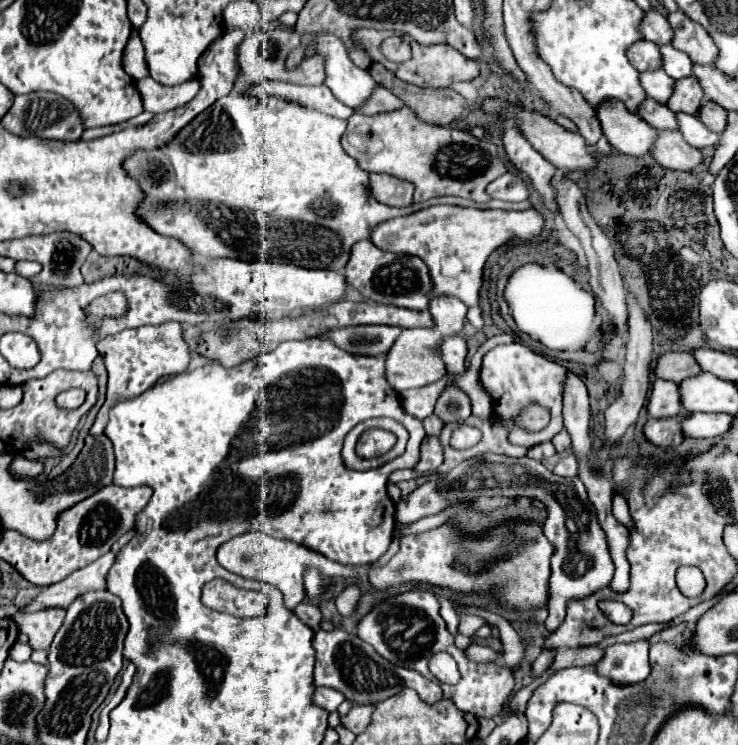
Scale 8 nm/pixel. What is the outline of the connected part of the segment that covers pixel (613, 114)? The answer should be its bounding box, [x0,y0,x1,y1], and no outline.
[598,101,656,155]

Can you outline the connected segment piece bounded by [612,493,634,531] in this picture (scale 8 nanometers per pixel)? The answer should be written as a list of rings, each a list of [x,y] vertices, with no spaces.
[[[616,493],[616,495],[614,495],[614,499],[612,499],[612,513],[614,513],[614,517],[616,517],[622,525],[626,525],[630,531],[634,529],[632,517],[630,517],[630,513],[628,513],[628,503],[626,503],[626,499],[622,497],[622,493]]]

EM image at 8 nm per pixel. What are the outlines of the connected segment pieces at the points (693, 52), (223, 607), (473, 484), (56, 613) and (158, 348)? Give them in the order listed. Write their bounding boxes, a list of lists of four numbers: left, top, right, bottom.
[[668,9,718,65],[202,581,266,617],[396,455,614,631],[12,609,64,649],[89,321,190,436]]

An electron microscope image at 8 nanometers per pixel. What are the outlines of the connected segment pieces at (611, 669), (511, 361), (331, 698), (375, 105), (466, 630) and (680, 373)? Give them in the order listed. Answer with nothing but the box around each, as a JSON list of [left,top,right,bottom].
[[596,639,650,685],[480,343,566,447],[312,687,344,713],[356,87,404,115],[458,615,486,637],[654,351,700,381]]

